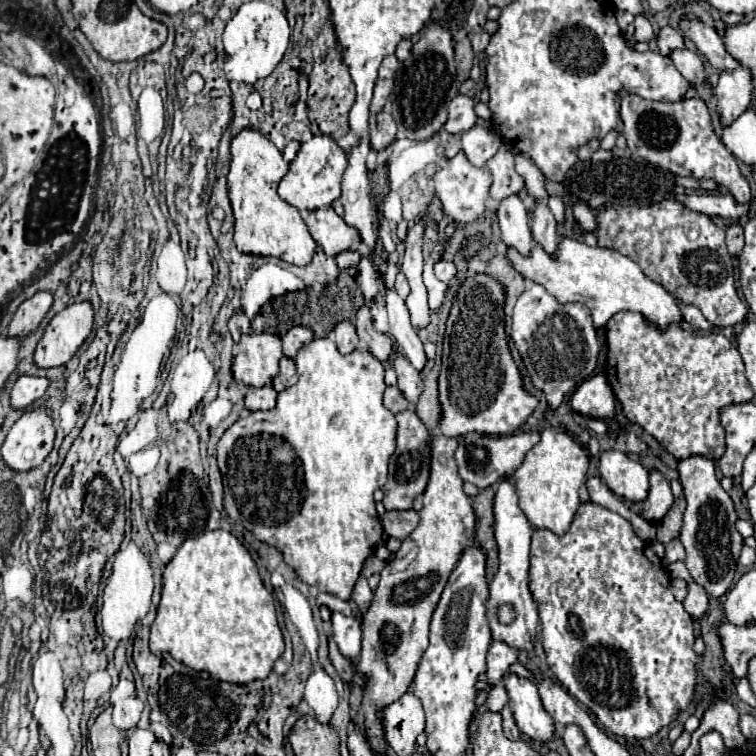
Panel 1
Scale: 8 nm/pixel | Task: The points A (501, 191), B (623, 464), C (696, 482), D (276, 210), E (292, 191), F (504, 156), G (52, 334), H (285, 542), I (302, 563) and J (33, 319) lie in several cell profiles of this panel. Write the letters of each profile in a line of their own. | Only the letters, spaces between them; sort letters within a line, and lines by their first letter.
A F
B
C
D
E
G
H I
J

